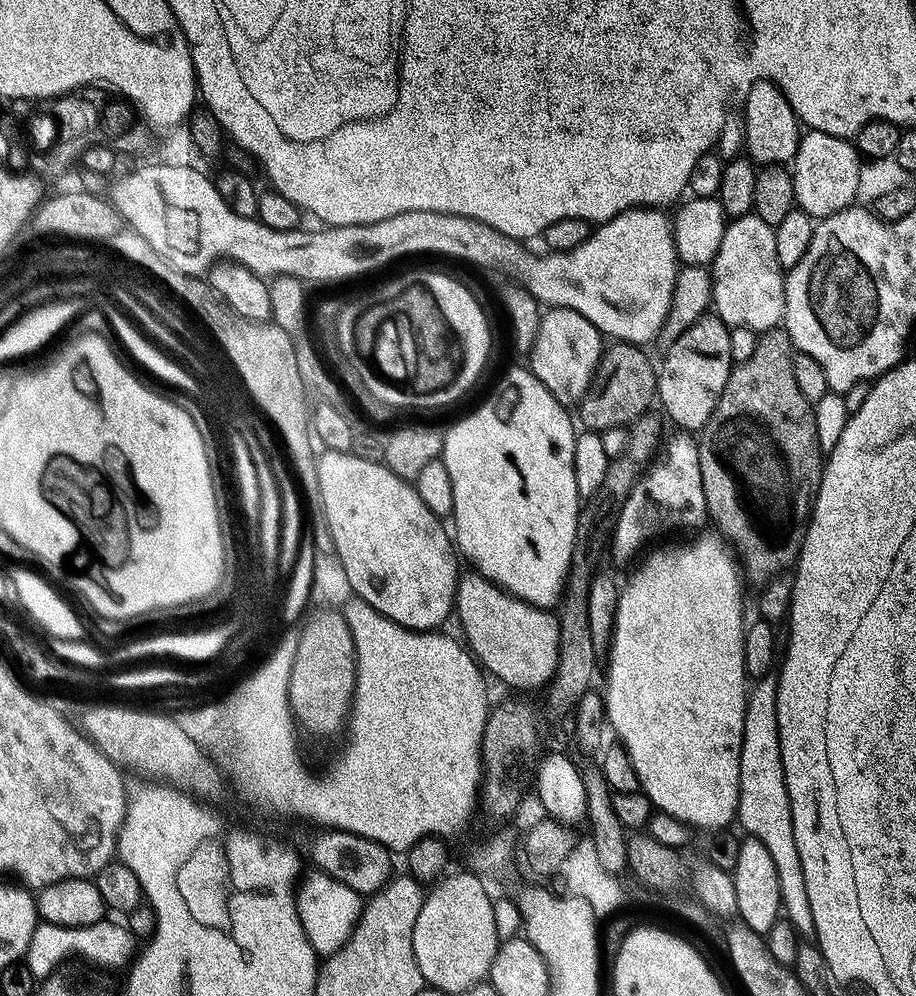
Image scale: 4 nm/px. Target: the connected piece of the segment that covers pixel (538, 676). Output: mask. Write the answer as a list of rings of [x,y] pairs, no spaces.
[[[468,570],[465,576],[463,573],[456,581],[454,616],[459,621],[459,631],[462,636],[464,634],[463,639],[467,647],[489,677],[497,676],[502,683],[528,692],[531,688],[543,689],[555,674],[560,637],[560,622],[555,611],[527,604],[525,600],[512,596],[506,589],[500,588],[492,580],[481,576],[479,572]]]

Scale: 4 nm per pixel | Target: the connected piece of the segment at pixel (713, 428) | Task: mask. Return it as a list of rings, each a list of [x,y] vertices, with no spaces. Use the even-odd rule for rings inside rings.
[[[783,326],[768,328],[766,331],[759,333],[754,346],[754,354],[750,354],[750,358],[746,358],[746,362],[736,364],[733,367],[730,378],[718,398],[716,409],[712,411],[712,417],[709,418],[698,436],[702,490],[706,494],[706,506],[708,507],[711,523],[715,525],[720,535],[734,549],[743,575],[749,581],[752,579],[757,586],[763,586],[774,577],[787,573],[795,565],[796,558],[800,554],[800,547],[804,545],[804,535],[808,529],[808,522],[812,519],[812,504],[816,500],[816,492],[820,489],[820,476],[824,473],[825,457],[822,455],[819,446],[818,431],[815,425],[815,410],[809,400],[802,398],[802,390],[798,390],[798,381],[794,378],[793,355],[792,339]]]

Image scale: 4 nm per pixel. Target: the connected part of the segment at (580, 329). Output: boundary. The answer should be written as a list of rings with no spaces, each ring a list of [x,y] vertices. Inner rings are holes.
[[[549,307],[541,315],[540,327],[526,364],[538,378],[538,382],[542,382],[542,386],[546,386],[550,394],[554,394],[558,403],[576,406],[592,387],[605,347],[605,336],[597,330],[594,322],[582,318],[578,310]]]

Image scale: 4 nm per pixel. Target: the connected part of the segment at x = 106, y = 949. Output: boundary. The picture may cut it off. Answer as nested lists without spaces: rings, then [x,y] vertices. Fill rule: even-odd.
[[[105,918],[94,922],[88,927],[62,927],[57,924],[49,924],[47,922],[37,923],[34,930],[34,934],[31,935],[30,946],[27,948],[27,954],[24,959],[24,963],[32,974],[36,976],[38,980],[44,979],[47,976],[52,975],[54,971],[64,962],[68,956],[80,956],[84,960],[94,962],[95,967],[112,970],[108,968],[120,968],[127,967],[132,960],[135,959],[138,950],[138,941],[132,932],[128,931],[125,925],[115,924],[111,918]]]

